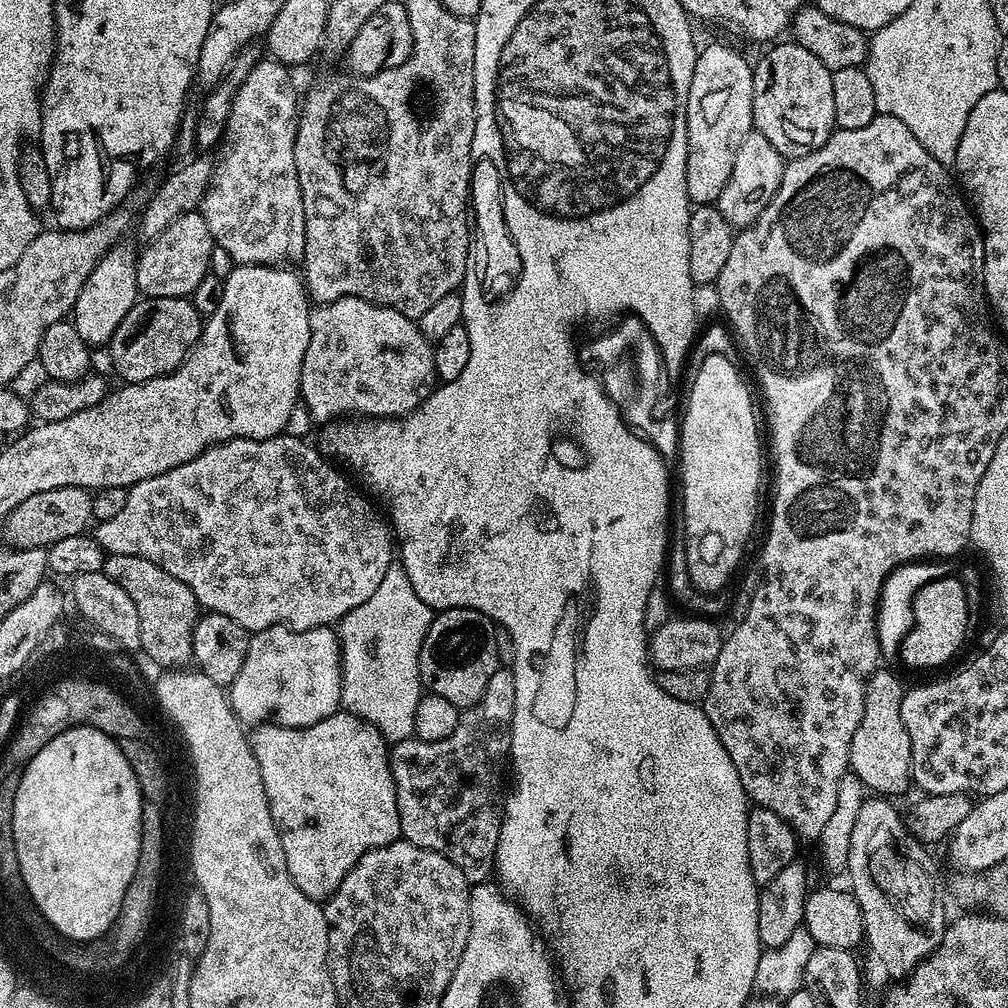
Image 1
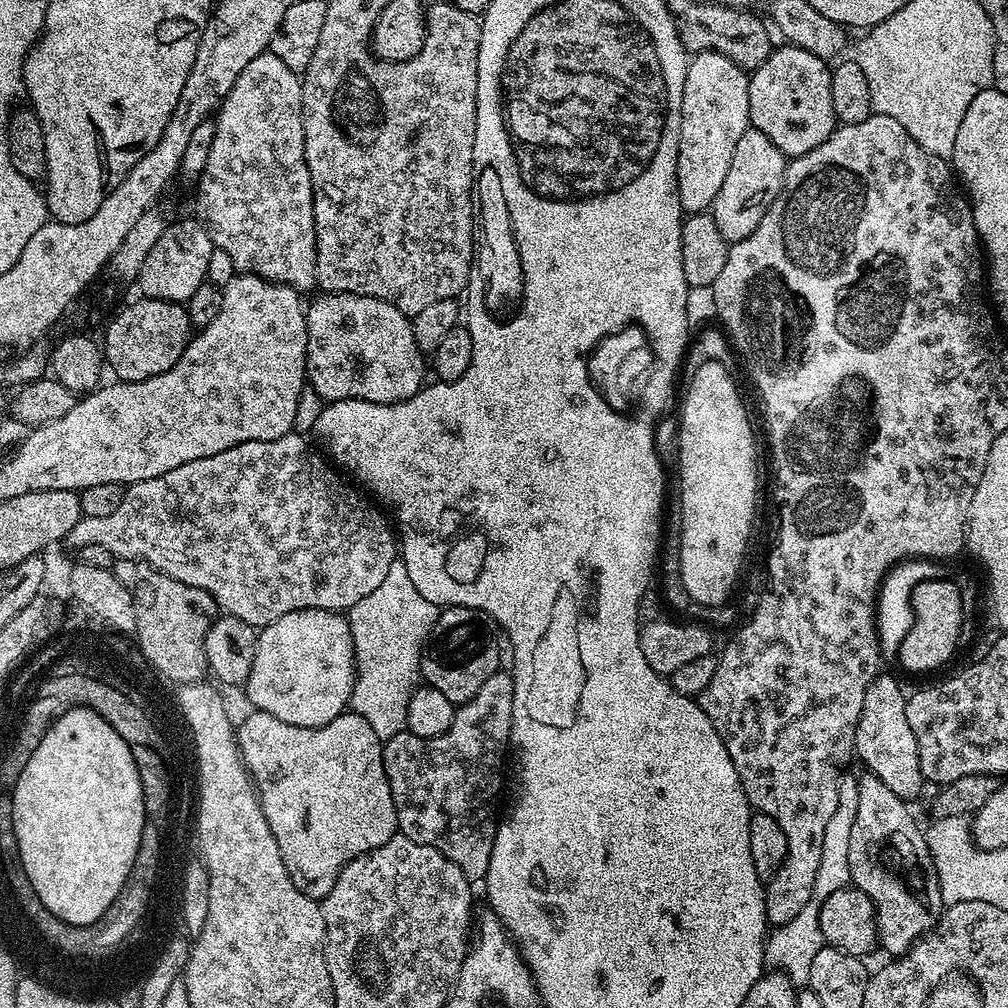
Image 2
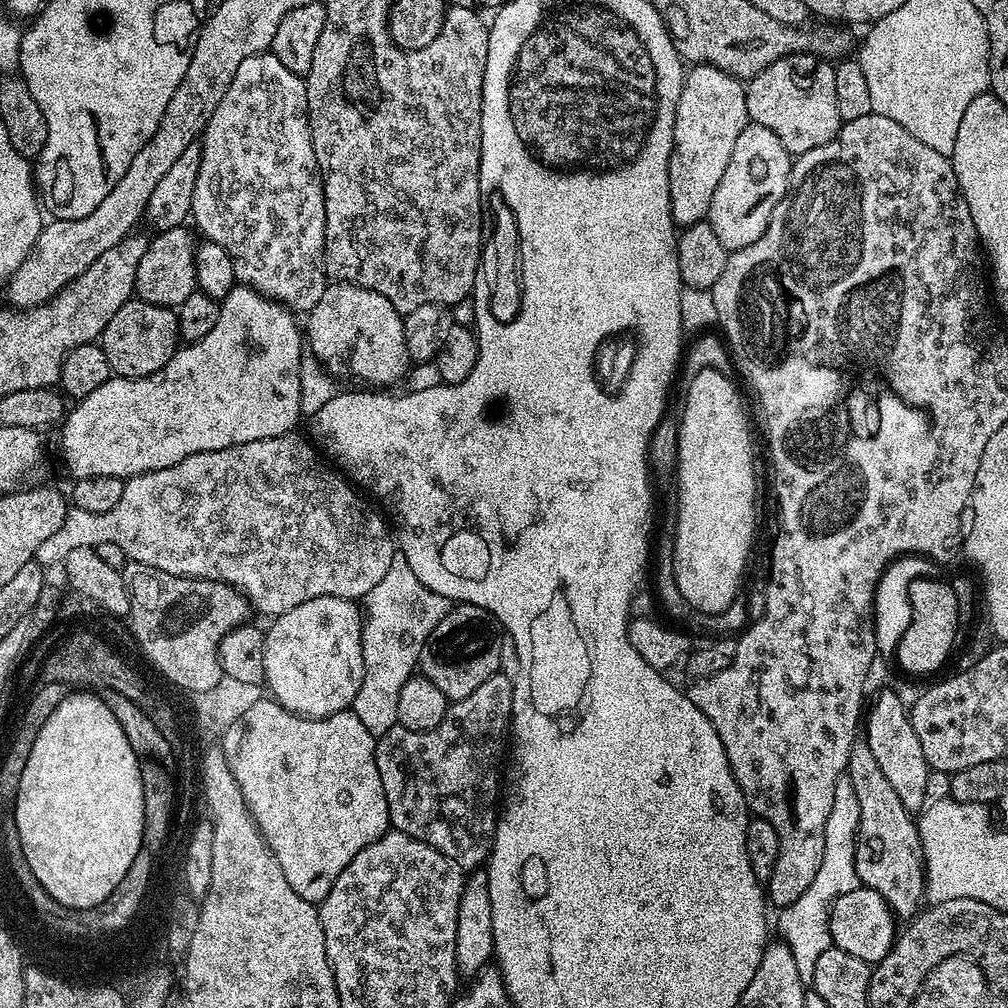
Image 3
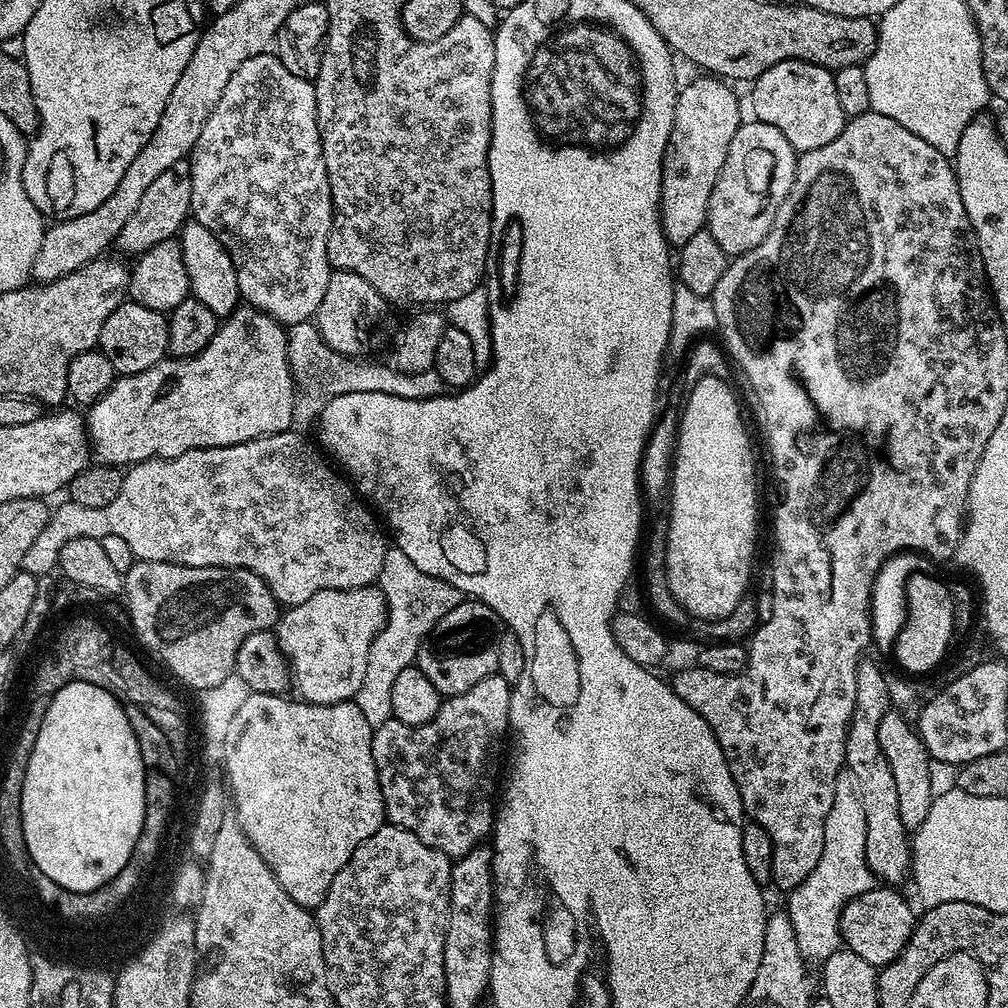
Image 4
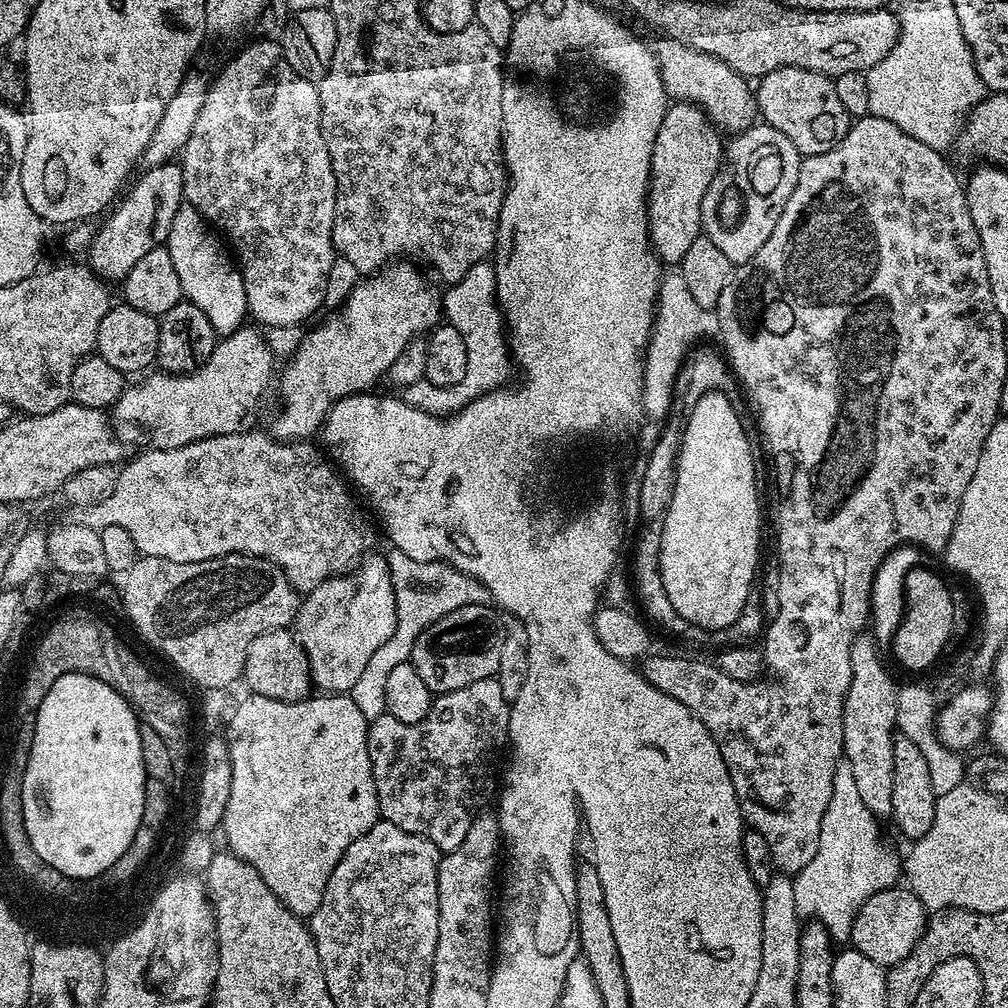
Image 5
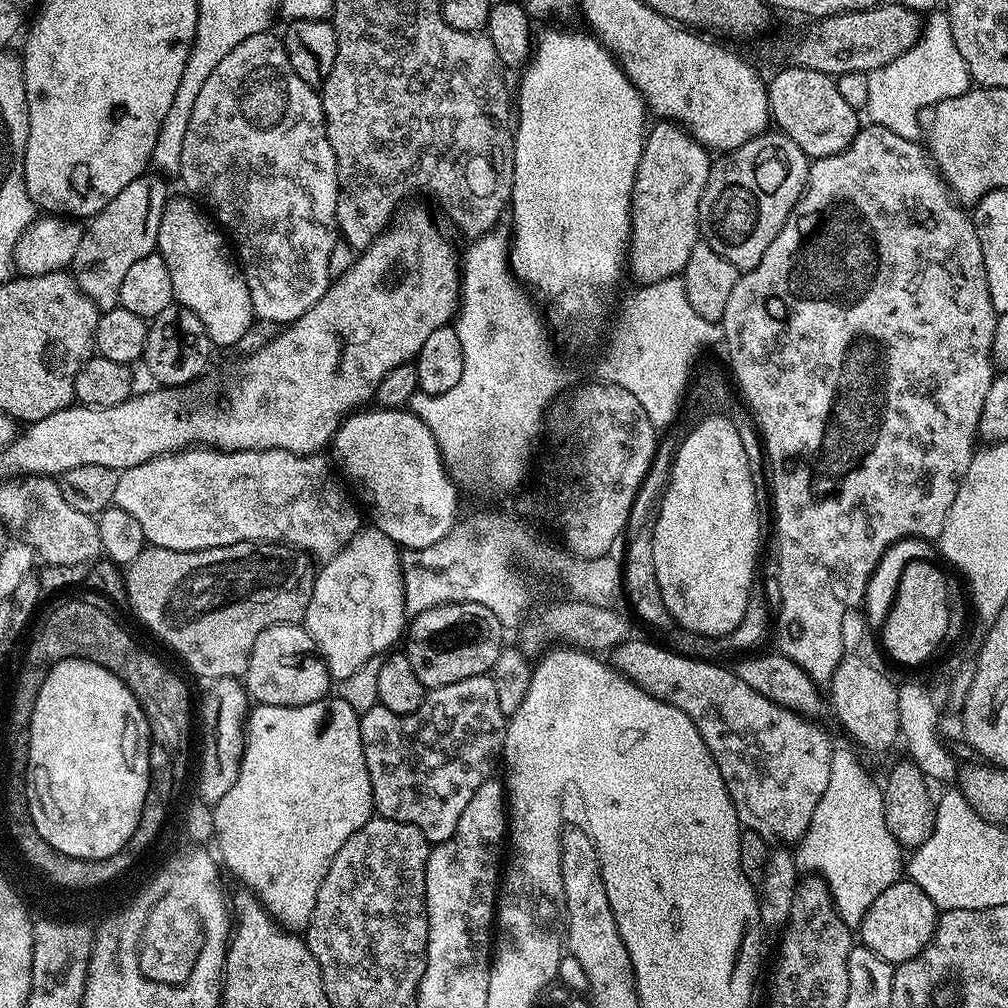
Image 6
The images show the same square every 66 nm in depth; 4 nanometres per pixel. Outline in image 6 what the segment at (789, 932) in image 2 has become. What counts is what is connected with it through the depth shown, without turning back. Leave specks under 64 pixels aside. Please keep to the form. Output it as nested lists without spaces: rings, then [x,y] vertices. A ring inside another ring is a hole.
[[[840,747],[833,751],[830,762],[830,782],[826,786],[826,794],[822,794],[822,802],[818,802],[810,818],[810,826],[795,849],[794,855],[797,868],[805,873],[819,874],[822,877],[832,891],[832,901],[836,904],[838,914],[853,930],[859,929],[866,910],[874,906],[874,898],[878,898],[878,894],[882,894],[886,886],[901,879],[906,868],[906,856],[900,843],[896,841],[894,834],[890,834],[886,826],[884,793],[881,787],[875,785],[868,777],[867,770],[856,761],[854,753]]]

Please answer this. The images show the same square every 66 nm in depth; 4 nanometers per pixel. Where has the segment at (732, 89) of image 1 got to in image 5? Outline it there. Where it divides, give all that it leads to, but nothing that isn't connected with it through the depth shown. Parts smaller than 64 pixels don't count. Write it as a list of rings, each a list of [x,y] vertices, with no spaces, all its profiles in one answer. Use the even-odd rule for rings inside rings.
[[[683,102],[669,103],[662,118],[662,126],[658,126],[658,138],[654,138],[654,154],[650,158],[652,177],[648,183],[648,234],[652,238],[656,255],[665,265],[679,265],[680,260],[686,258],[686,250],[690,250],[694,238],[702,234],[702,198],[706,198],[706,190],[710,182],[714,182],[714,174],[720,169],[724,159],[726,144],[720,139],[720,129],[708,119],[701,108]]]

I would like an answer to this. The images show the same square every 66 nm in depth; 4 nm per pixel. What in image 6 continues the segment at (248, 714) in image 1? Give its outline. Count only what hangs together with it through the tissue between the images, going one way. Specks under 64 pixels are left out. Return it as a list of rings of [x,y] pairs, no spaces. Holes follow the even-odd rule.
[[[364,526],[338,555],[323,561],[321,572],[319,569],[315,573],[302,627],[316,643],[333,681],[350,678],[358,666],[383,657],[393,647],[391,644],[405,635],[400,554],[401,549],[389,536],[374,526]]]

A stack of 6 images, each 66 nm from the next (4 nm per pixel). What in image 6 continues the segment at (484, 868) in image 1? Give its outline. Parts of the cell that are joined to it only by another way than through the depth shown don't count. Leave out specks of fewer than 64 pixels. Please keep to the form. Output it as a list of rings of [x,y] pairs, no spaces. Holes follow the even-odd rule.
[[[491,675],[462,678],[462,682],[450,682],[450,686],[433,688],[425,695],[422,706],[418,706],[418,710],[410,714],[394,714],[394,710],[386,710],[379,706],[366,710],[360,717],[360,733],[362,734],[362,754],[366,758],[366,770],[370,774],[372,783],[372,806],[375,815],[384,816],[394,822],[418,826],[428,839],[429,845],[441,844],[449,840],[454,830],[458,830],[458,818],[462,818],[462,810],[470,806],[470,798],[474,798],[478,786],[482,786],[482,782],[493,779],[495,772],[492,771],[498,768],[498,761],[504,750],[505,727],[506,714],[502,706],[498,706],[498,694],[494,691]]]

